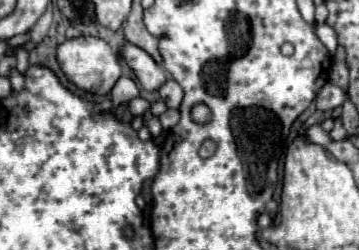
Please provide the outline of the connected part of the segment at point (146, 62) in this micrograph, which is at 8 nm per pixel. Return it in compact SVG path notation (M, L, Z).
M123 43L123 47L119 49L119 57L133 69L135 77L147 91L155 91L165 83L167 77L161 71L161 67L153 61L153 57L149 53L139 49L137 45Z

